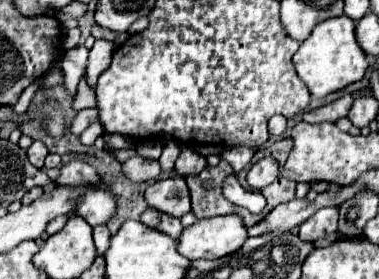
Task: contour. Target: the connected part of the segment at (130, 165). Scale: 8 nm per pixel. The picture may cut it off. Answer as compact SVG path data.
M135 155L123 163L123 173L131 181L141 183L141 181L157 179L157 175L161 173L161 167L159 167L159 161L155 161L155 159L145 159L145 157Z

